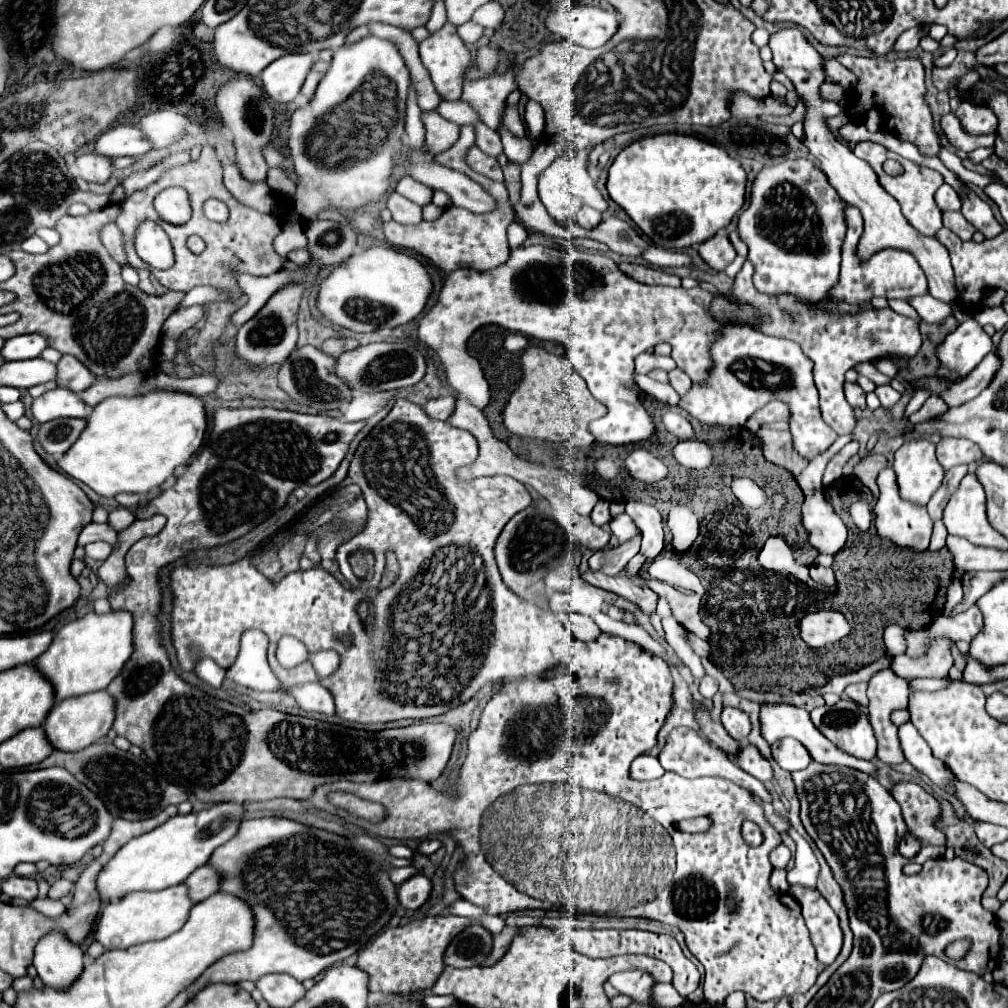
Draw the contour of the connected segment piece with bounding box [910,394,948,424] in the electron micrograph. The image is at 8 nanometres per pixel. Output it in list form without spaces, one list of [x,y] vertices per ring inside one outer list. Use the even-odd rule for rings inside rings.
[[[932,394],[932,396],[924,402],[924,406],[922,406],[916,414],[910,416],[910,422],[916,424],[916,422],[922,422],[922,420],[934,418],[936,414],[944,414],[944,410],[948,410],[948,406],[944,406],[944,402],[940,402],[940,398]]]

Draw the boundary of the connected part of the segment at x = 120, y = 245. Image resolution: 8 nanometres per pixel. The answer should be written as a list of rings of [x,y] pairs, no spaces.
[[[108,224],[102,230],[102,244],[106,246],[106,250],[110,252],[110,256],[118,262],[118,264],[128,264],[126,262],[126,250],[124,250],[124,236],[120,232],[120,228],[116,224]]]

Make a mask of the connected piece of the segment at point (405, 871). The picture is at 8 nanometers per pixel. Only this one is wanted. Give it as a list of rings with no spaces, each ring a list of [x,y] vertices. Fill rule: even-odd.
[[[408,866],[408,868],[392,868],[390,870],[390,878],[396,886],[400,886],[402,882],[406,882],[408,878],[412,878],[416,874],[416,868],[414,866]]]

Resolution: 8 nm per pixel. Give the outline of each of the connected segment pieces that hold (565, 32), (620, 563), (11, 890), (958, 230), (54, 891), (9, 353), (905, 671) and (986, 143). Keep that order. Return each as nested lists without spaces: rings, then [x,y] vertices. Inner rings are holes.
[[[564,6],[546,16],[546,28],[584,48],[600,48],[616,32],[618,16],[596,6]]]
[[[641,532],[632,540],[619,545],[616,548],[599,550],[588,560],[589,568],[592,571],[601,571],[609,576],[619,575],[640,549]]]
[[[12,874],[2,882],[2,892],[10,898],[24,898],[32,902],[38,896],[38,886],[34,878],[22,878],[22,876]]]
[[[944,212],[942,218],[944,218],[944,226],[950,228],[960,240],[970,240],[972,234],[976,232],[974,226],[962,216],[962,212]]]
[[[58,878],[58,880],[50,886],[50,890],[48,890],[46,898],[50,898],[50,900],[62,900],[66,894],[70,894],[70,892],[72,892],[72,888],[74,888],[74,882],[72,882],[72,880]]]
[[[24,334],[6,340],[2,356],[6,361],[38,358],[48,348],[48,340],[40,334]]]
[[[936,638],[934,644],[928,646],[924,656],[910,658],[910,656],[896,656],[892,658],[890,668],[904,680],[914,678],[946,678],[948,670],[952,668],[952,642],[946,638]]]
[[[944,114],[940,118],[940,128],[946,134],[948,142],[960,150],[960,152],[972,152],[976,148],[992,148],[994,146],[994,134],[986,134],[986,136],[970,136],[962,130],[958,118],[952,114]]]

